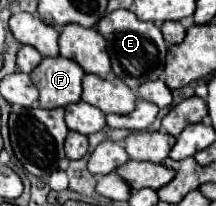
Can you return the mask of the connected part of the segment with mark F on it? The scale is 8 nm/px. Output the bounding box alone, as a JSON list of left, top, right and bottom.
[31,57,83,109]

